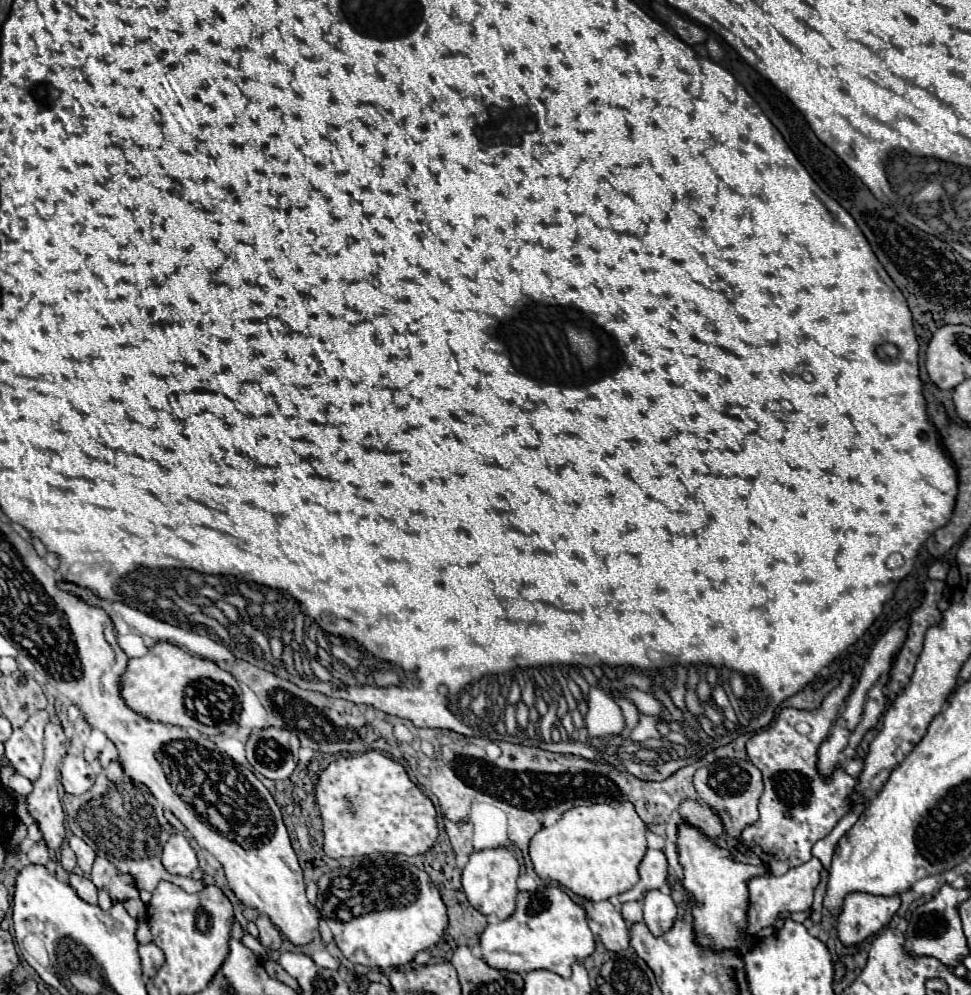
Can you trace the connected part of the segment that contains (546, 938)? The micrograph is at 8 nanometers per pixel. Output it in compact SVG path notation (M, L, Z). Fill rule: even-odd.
M556 884L542 886L536 892L520 892L516 912L508 920L487 916L487 926L480 936L482 960L496 968L526 974L532 970L550 970L570 978L570 966L594 952L594 934L588 928L586 912Z

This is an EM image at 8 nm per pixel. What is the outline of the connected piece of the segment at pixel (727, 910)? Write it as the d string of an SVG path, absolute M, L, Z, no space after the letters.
M680 824L678 826L678 860L684 868L684 890L690 894L698 906L694 906L694 930L696 938L702 946L724 950L724 948L738 948L740 942L750 940L742 934L746 926L746 912L748 912L748 888L746 882L752 876L762 876L768 872L764 864L760 866L746 866L734 862L726 848L718 848L712 840L708 840L700 830Z

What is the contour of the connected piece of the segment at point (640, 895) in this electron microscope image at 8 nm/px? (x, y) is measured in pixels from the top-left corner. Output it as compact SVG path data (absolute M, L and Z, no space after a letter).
M648 850L646 856L642 858L642 862L638 864L638 874L640 874L640 882L618 896L618 904L630 902L630 900L638 900L642 902L646 892L650 890L660 890L666 884L666 856L660 850Z

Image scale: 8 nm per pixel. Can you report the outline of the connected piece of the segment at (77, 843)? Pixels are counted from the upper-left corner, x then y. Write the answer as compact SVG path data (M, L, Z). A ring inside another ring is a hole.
M72 836L72 838L70 838L70 848L72 848L74 854L78 856L78 866L82 868L84 876L88 876L88 874L90 874L90 868L92 868L92 864L94 864L94 858L96 858L94 850L92 850L82 838L78 838L78 836Z

